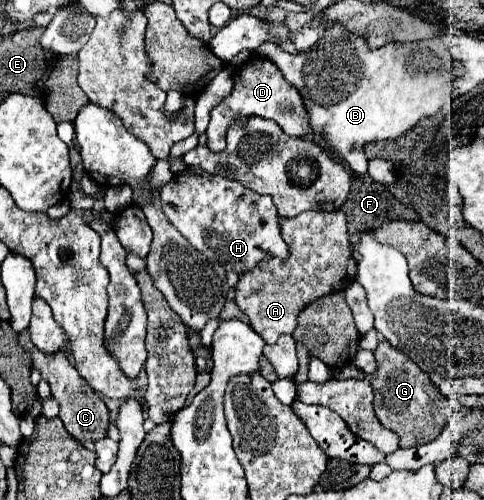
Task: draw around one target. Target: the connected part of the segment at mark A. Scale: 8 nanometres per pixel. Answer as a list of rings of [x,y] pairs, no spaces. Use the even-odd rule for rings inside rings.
[[[305,211],[293,219],[279,219],[283,239],[291,249],[289,259],[271,257],[255,271],[243,273],[237,283],[235,301],[249,315],[249,325],[265,339],[275,343],[279,335],[293,333],[299,311],[311,301],[347,289],[355,281],[357,263],[347,243],[347,221],[343,211]]]

